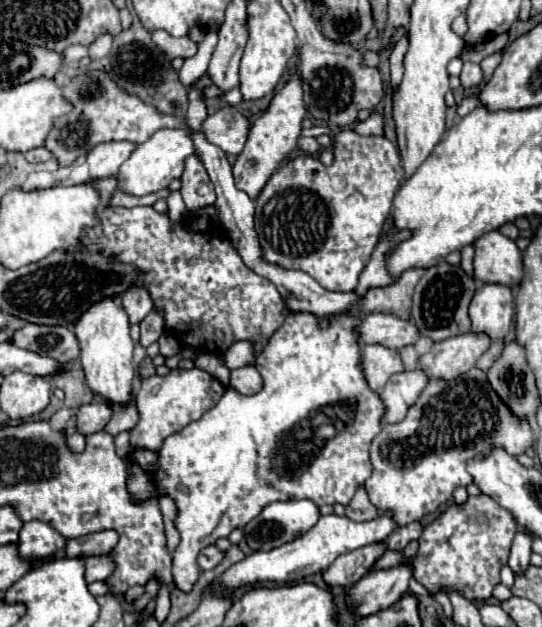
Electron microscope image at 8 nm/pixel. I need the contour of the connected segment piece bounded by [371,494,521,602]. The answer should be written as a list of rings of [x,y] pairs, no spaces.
[[[485,494],[469,496],[467,504],[449,506],[443,516],[423,530],[419,550],[413,558],[405,558],[399,550],[387,550],[371,570],[389,570],[409,564],[413,568],[413,578],[425,588],[437,592],[441,586],[449,586],[467,600],[483,602],[491,596],[495,584],[499,584],[499,570],[509,558],[509,544],[517,528],[521,526],[515,524],[513,516],[509,516],[493,498]]]

